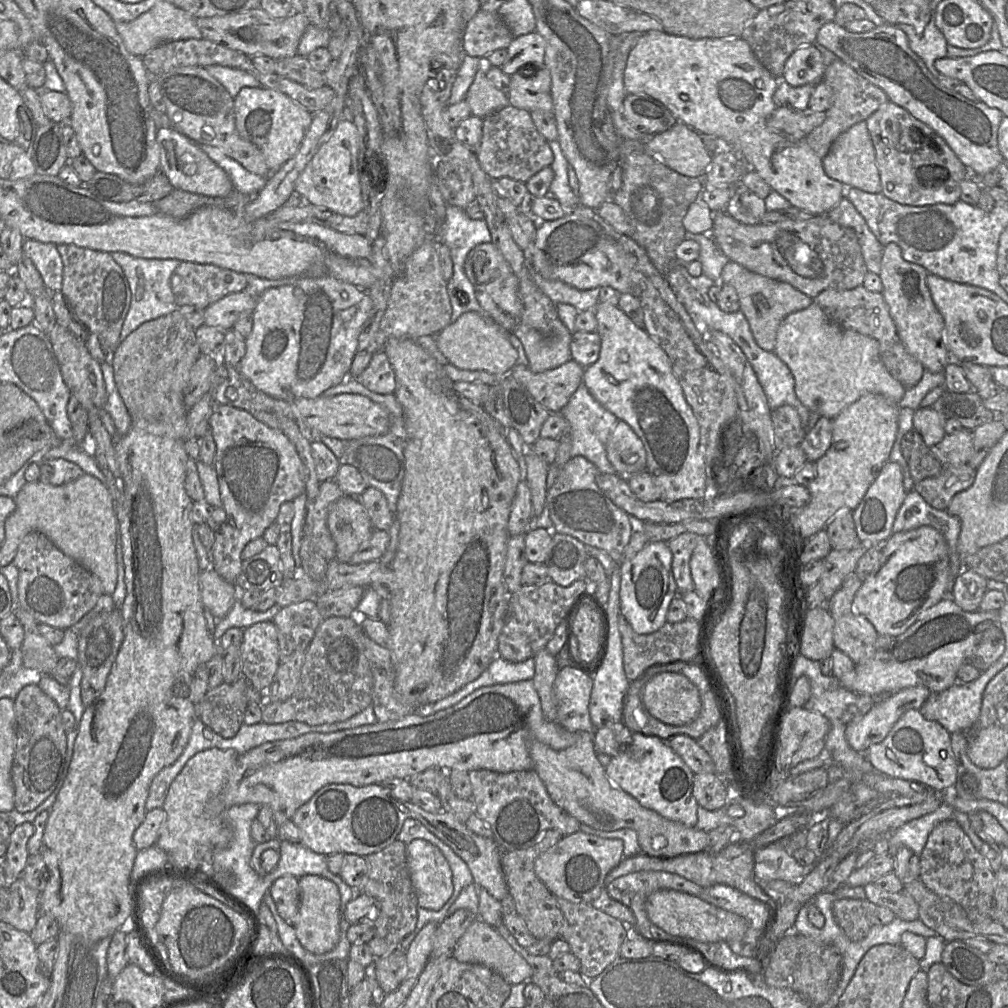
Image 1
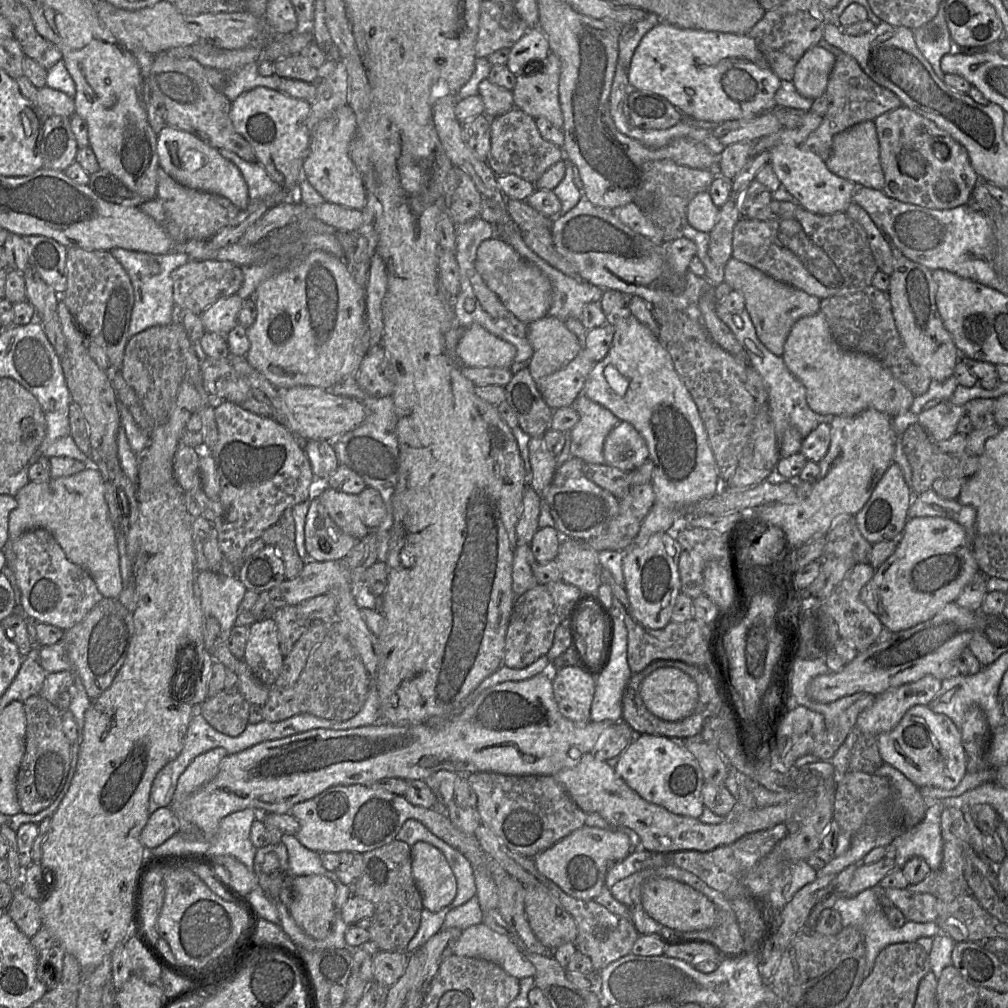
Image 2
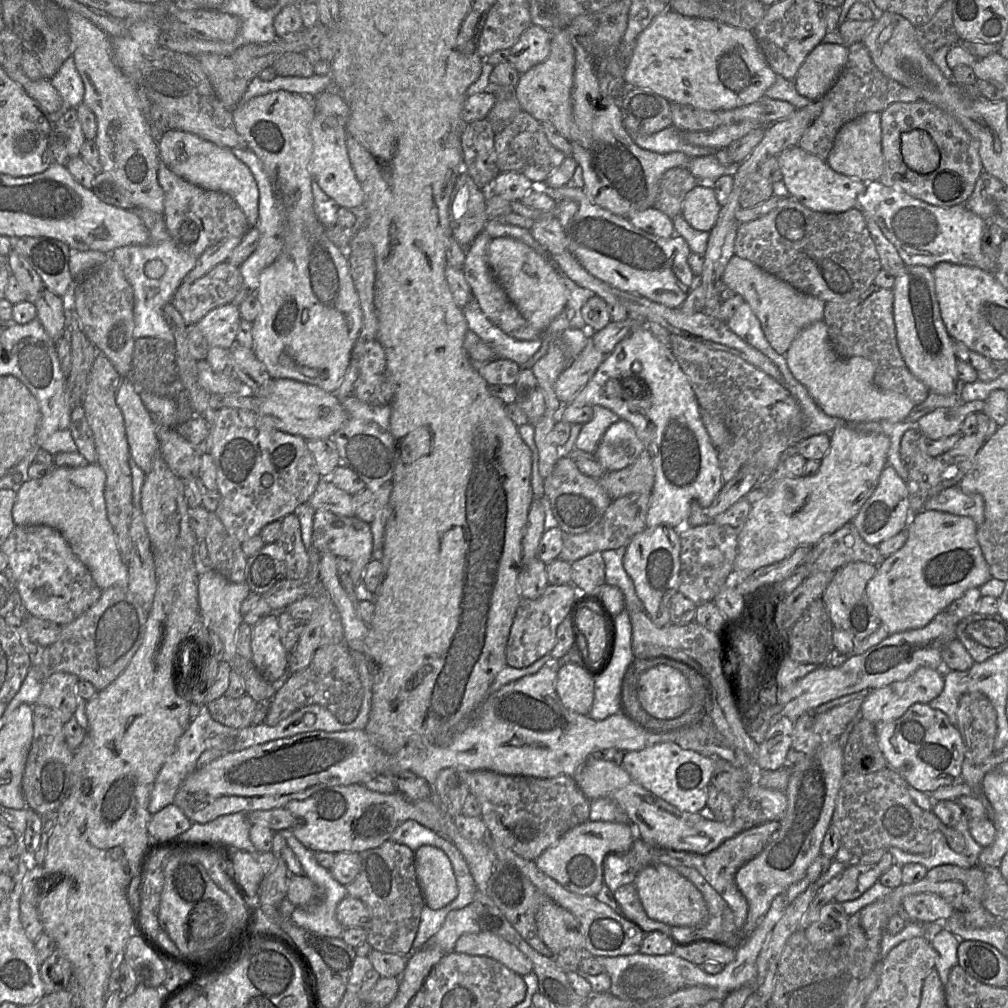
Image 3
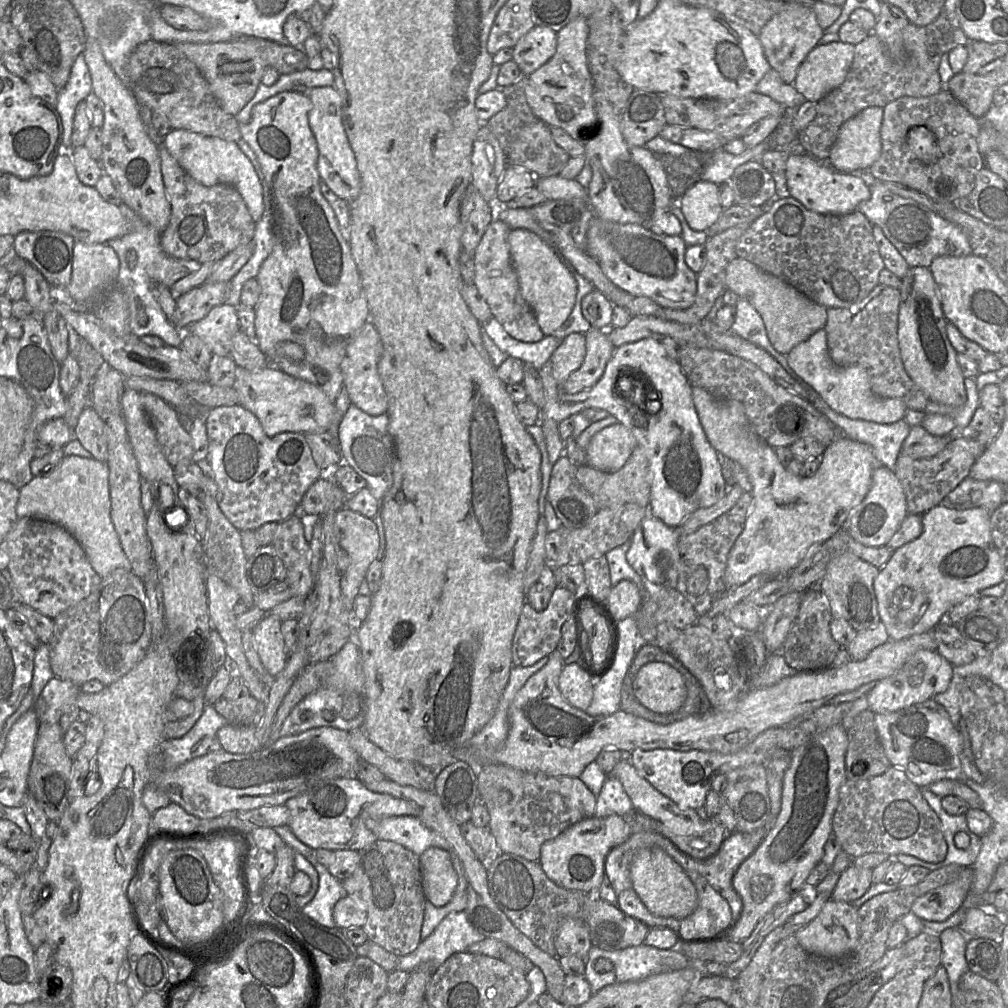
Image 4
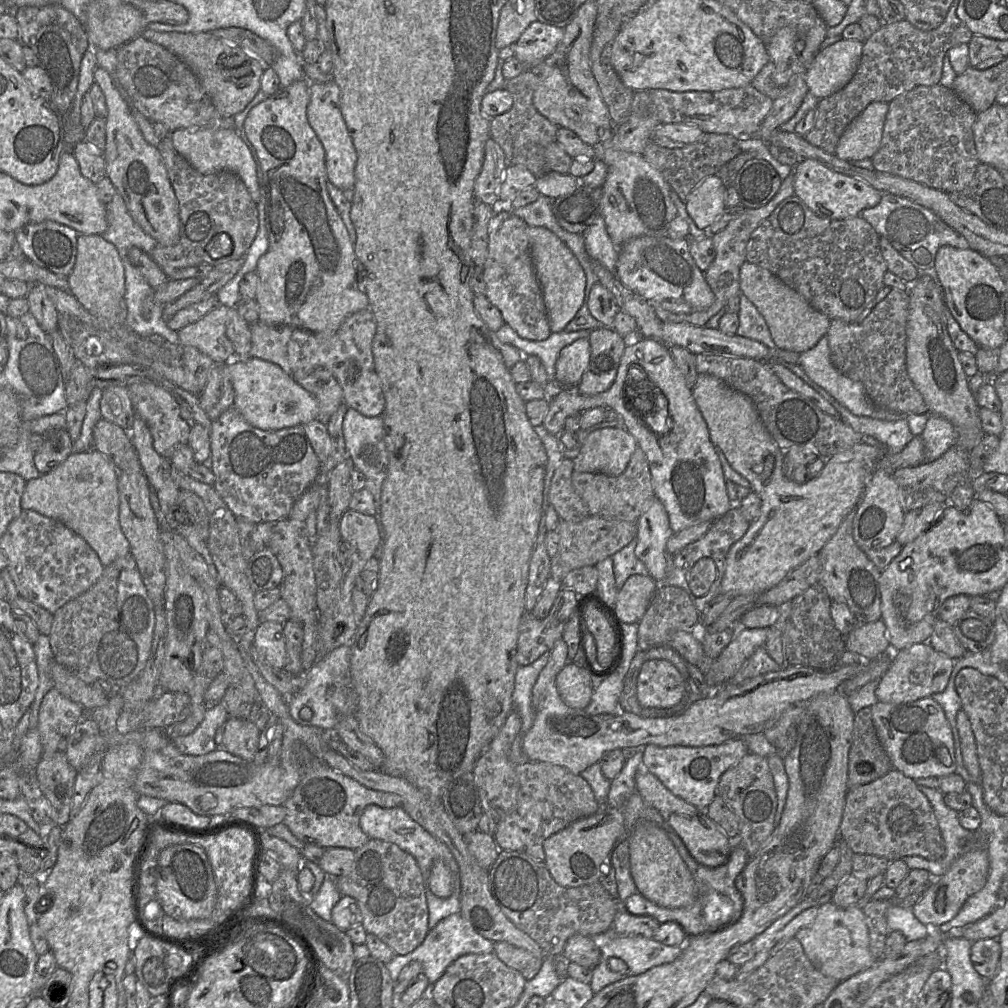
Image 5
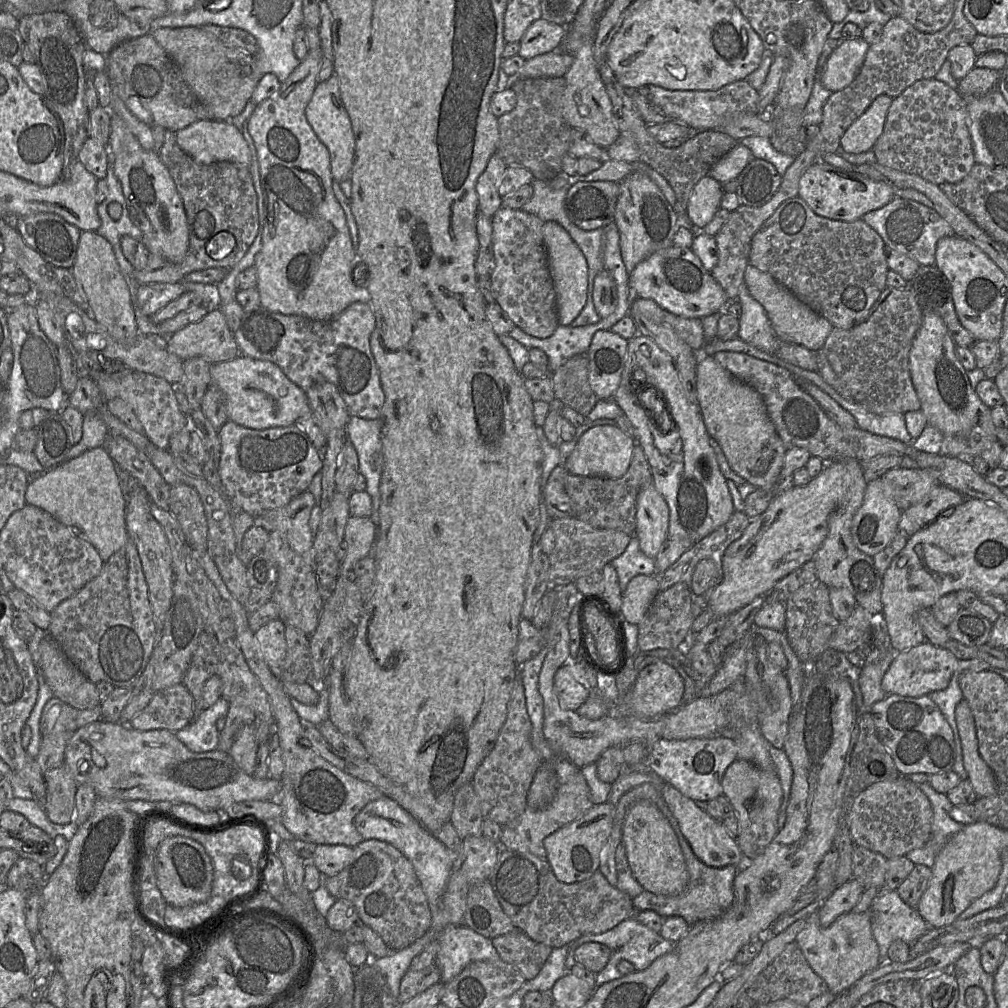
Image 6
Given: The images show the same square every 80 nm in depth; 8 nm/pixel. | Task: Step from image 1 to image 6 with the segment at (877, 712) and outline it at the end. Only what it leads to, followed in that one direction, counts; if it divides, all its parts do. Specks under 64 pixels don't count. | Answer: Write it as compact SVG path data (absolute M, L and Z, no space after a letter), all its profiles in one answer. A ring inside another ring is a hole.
M925 640L896 654L883 676L881 688L887 695L898 694L909 697L919 697L933 691L942 690L948 686L957 662L958 658L950 650L935 646Z

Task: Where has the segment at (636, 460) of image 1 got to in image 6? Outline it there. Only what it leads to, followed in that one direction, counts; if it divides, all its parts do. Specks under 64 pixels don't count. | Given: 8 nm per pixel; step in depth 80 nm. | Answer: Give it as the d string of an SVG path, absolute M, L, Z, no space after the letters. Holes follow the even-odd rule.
M599 425L587 430L579 438L573 451L564 457L562 463L574 475L620 478L630 465L635 444L635 439L618 426Z

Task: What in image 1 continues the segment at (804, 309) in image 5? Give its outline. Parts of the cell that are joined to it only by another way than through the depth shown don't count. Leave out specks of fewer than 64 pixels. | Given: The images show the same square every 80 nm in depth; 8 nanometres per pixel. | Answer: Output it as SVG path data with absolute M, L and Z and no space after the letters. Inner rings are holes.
M729 261L722 270L721 282L735 288L740 310L747 318L757 344L766 351L774 352L777 330L783 319L793 312L808 308L814 299L792 285L751 272L740 264Z

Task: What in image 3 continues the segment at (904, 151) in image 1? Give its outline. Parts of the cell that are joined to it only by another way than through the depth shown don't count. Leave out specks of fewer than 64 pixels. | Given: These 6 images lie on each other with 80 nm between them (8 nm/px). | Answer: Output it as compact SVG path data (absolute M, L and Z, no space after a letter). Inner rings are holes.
M924 100L896 102L880 112L880 126L883 155L883 173L878 180L880 183L898 188L932 206L950 208L966 202L983 172L983 164L979 155L979 142L955 117ZM914 129L928 132L939 148L940 161L931 173L919 174L908 168L903 161L901 136Z

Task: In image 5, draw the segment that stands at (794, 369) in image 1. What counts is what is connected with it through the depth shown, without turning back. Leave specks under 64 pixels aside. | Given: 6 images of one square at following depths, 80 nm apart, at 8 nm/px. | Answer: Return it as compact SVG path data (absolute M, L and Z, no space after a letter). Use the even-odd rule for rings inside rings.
M827 334L814 347L800 353L798 365L801 366L813 382L825 389L836 401L854 415L867 416L885 421L893 421L899 416L904 416L874 404L867 396L864 385L861 382L850 379L836 369L830 359Z

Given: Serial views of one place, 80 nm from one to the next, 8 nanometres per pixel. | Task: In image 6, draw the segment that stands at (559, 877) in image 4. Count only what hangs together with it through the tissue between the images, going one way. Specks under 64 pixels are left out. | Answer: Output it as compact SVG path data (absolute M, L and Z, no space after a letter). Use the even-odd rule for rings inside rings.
M611 803L594 804L579 818L544 839L546 859L559 881L566 884L581 882L599 870L601 850L611 833L613 821L614 807Z

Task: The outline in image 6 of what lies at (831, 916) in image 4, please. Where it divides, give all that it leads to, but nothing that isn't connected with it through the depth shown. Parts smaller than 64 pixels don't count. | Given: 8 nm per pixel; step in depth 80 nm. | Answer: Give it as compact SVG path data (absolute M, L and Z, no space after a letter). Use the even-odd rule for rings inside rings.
M819 910L806 920L806 926L797 934L796 941L811 968L826 982L833 994L847 991L862 976L882 964L868 912L844 913L828 927L821 926Z

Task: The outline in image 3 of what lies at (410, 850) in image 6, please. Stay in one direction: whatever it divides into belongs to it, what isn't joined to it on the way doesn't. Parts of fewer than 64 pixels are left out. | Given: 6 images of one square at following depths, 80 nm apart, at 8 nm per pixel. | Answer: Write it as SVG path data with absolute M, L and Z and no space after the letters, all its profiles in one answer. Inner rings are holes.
M407 820L400 824L393 831L389 840L404 844L414 852L423 845L431 845L437 848L439 848L440 845L448 845L448 839L438 835L414 820Z

